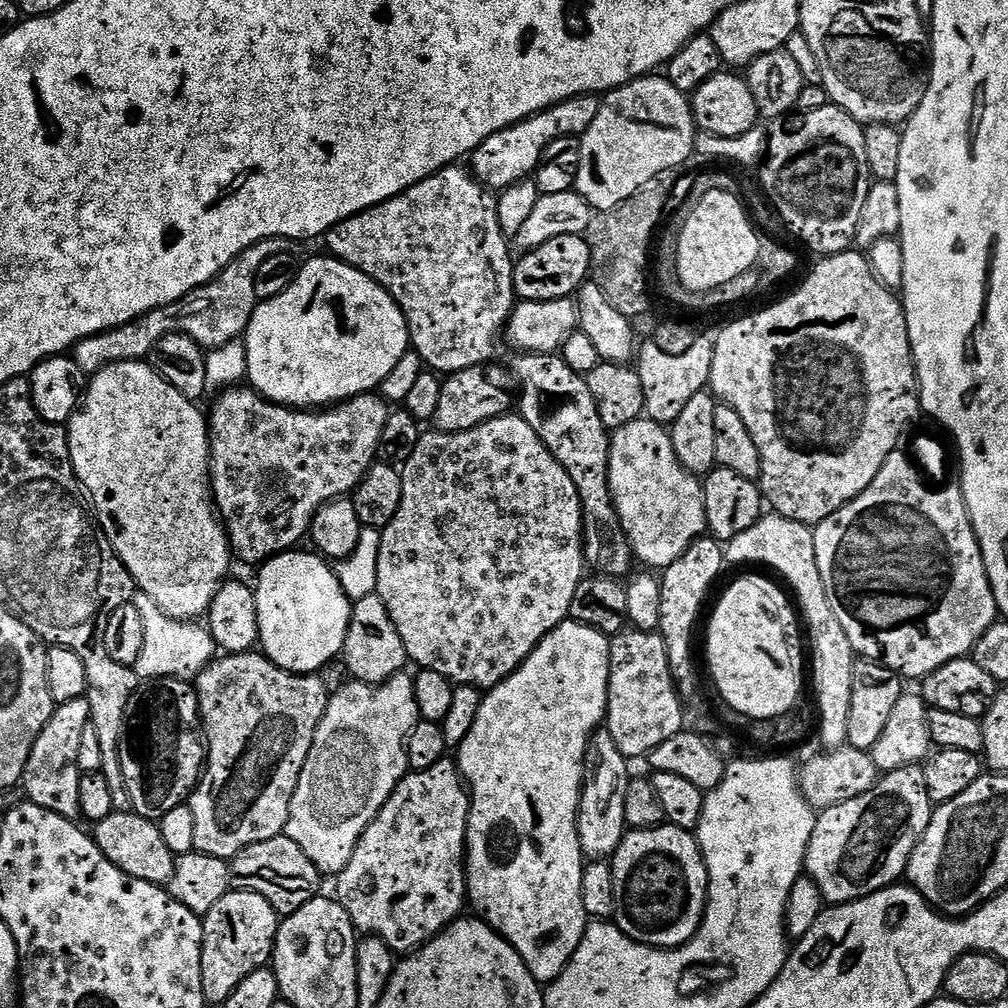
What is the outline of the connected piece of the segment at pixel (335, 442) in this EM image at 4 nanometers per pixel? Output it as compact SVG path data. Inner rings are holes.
M228 390L223 393L224 396L212 408L212 416L207 417L207 423L211 433L211 471L210 485L211 495L214 497L215 507L218 509L219 519L222 521L224 528L231 544L231 547L244 560L256 560L263 562L270 556L276 555L277 552L286 552L297 547L296 544L300 539L309 535L309 528L312 525L312 517L324 504L334 500L347 497L364 479L369 468L374 463L372 455L378 452L380 448L380 435L384 433L384 427L390 415L390 408L379 395L365 394L363 396L353 396L352 399L343 402L333 403L323 410L297 410L292 406L275 403L271 400L261 398L255 391L236 392L240 390Z

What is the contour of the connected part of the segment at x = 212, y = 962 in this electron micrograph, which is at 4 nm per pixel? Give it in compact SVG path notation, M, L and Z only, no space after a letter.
M230 890L202 916L202 943L198 948L198 971L200 986L205 1001L223 1005L232 996L232 991L251 972L267 961L276 939L278 927L277 909L272 901L257 892Z

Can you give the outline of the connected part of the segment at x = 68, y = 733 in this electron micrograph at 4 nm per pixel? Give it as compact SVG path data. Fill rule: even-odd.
M87 699L71 700L59 705L48 718L48 723L40 729L36 741L28 753L24 767L22 788L28 791L27 799L40 804L60 816L76 818L80 816L81 771L76 766L76 745L89 727L90 715Z

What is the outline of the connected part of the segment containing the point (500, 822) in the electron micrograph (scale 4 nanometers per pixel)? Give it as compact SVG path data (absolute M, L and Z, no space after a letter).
M565 622L540 640L540 644L519 665L519 667L492 689L489 689L480 701L475 714L475 722L459 745L456 765L461 777L465 780L469 793L469 812L467 834L465 836L466 851L466 896L475 912L484 922L490 925L500 936L507 940L518 956L528 967L533 981L540 984L552 983L560 976L561 970L572 959L577 947L585 934L589 916L582 902L581 888L586 867L583 852L580 849L578 815L582 804L584 786L584 758L588 742L596 726L605 721L608 709L608 680L611 664L611 641L603 632L595 628L587 628L584 624Z

